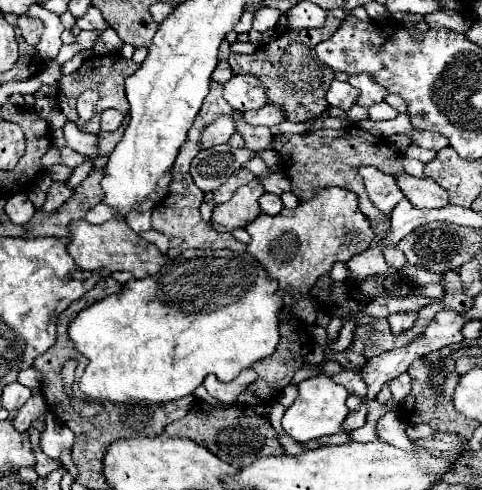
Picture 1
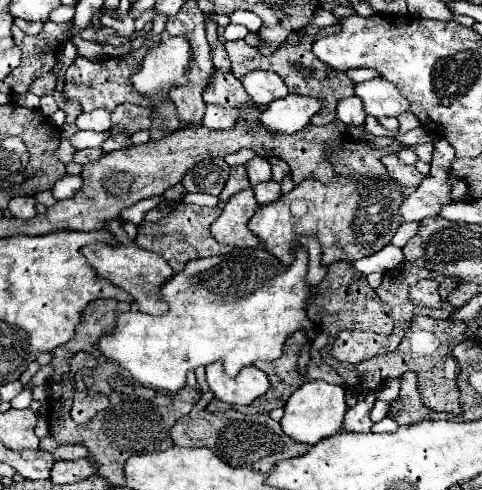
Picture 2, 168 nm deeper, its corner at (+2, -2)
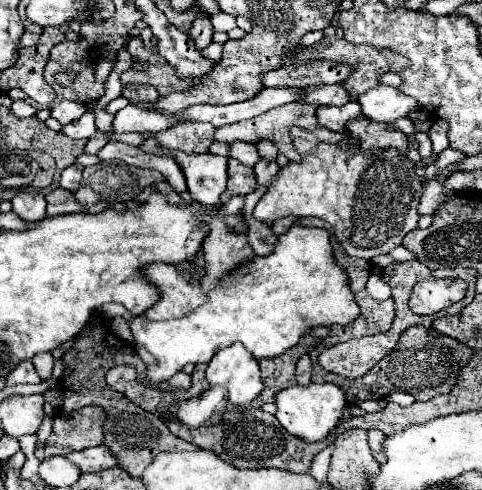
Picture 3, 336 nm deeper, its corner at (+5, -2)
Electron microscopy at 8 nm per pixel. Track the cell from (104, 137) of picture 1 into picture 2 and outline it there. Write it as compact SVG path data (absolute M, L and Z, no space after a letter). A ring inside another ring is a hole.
M122 104L112 112L112 128L110 128L110 136L116 134L136 134L140 130L150 130L150 112L146 112L146 108L142 106L134 106L134 104Z

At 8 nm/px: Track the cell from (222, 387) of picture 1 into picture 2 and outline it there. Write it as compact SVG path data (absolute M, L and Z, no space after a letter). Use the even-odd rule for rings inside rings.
M210 364L206 366L206 382L216 400L238 406L250 404L270 388L266 374L256 366L246 366L238 372L236 378L228 378L222 372L222 364Z

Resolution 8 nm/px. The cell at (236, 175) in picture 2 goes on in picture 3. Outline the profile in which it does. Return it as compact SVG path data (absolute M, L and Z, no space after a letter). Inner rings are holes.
M229 160L229 180L227 180L227 188L225 194L221 196L221 204L227 204L231 200L231 196L235 194L249 194L253 192L257 186L255 180L255 172L251 166L241 164L239 160Z

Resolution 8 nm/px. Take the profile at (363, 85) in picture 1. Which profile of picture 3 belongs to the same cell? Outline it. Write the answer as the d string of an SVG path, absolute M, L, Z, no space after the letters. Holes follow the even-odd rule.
M379 84L377 88L365 92L357 98L357 102L361 104L363 116L375 122L393 122L417 108L417 102L413 98L385 84Z

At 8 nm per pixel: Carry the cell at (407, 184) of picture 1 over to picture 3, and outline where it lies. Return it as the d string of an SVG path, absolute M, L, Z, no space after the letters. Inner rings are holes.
M359 116L359 118L347 122L347 130L361 142L361 148L365 152L371 152L377 146L397 148L401 152L407 150L407 136L399 130L389 128L389 124L373 122L373 120Z

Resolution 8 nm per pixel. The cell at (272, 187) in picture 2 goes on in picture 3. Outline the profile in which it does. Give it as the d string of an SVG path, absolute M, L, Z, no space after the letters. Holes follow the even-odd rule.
M259 158L259 162L255 164L255 174L257 174L257 182L263 184L263 186L269 186L271 184L271 178L279 172L279 166L275 160L265 160L265 158Z

